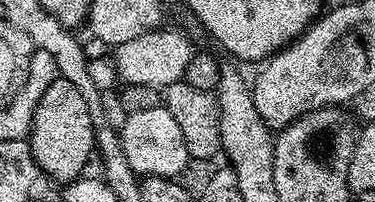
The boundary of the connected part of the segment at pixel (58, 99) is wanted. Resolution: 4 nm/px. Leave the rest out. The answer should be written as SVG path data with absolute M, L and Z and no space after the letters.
M55 78L37 105L29 134L29 144L40 170L46 176L48 174L59 180L59 183L73 181L82 176L91 153L93 157L96 148L96 128L96 122L89 115L88 104L85 103L81 91L69 80Z

